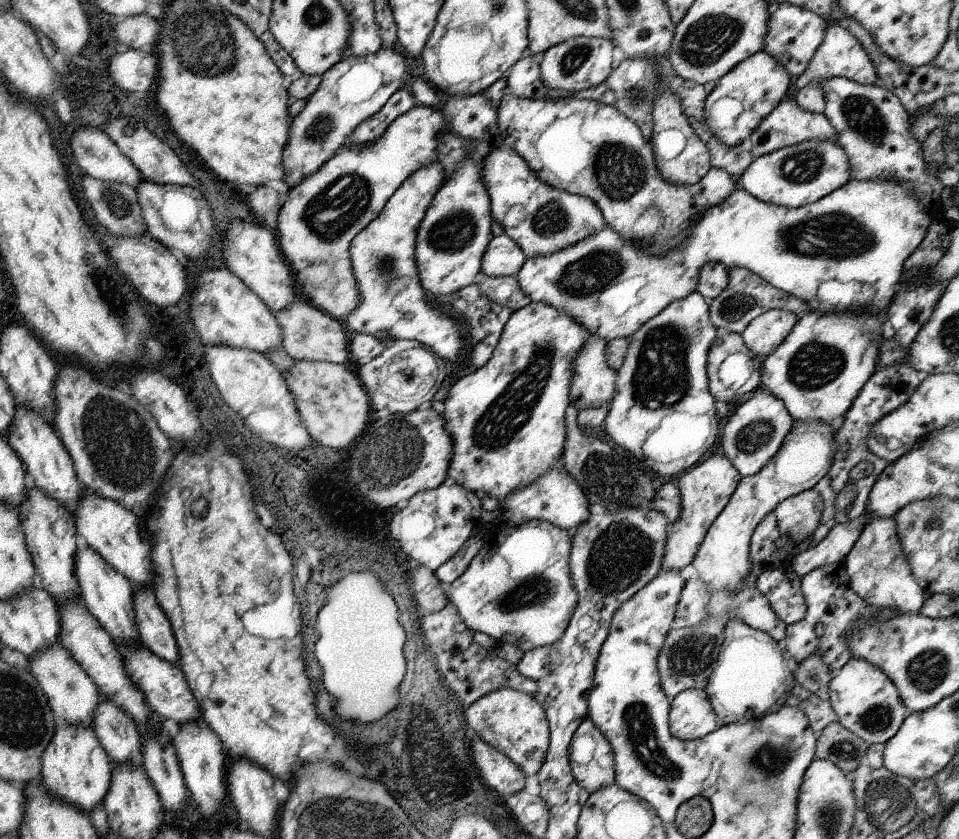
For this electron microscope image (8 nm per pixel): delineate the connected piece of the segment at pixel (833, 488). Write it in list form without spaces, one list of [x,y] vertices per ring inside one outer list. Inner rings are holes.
[[[893,364],[893,366],[887,366],[887,368],[877,368],[877,372],[875,372],[873,378],[869,380],[869,384],[865,384],[865,388],[863,388],[861,394],[857,396],[853,408],[849,408],[849,414],[847,414],[847,416],[841,420],[841,424],[837,426],[837,432],[835,432],[837,456],[833,456],[833,468],[829,468],[829,476],[825,476],[825,480],[821,480],[821,482],[817,482],[817,484],[813,486],[813,490],[821,494],[821,500],[823,500],[823,504],[825,504],[825,512],[823,512],[823,516],[821,516],[821,526],[819,526],[817,532],[813,532],[813,536],[811,536],[809,548],[817,546],[817,544],[827,536],[827,532],[835,526],[835,520],[833,520],[835,508],[833,508],[833,506],[835,506],[837,490],[849,484],[849,470],[851,470],[855,464],[865,462],[867,454],[871,454],[871,452],[867,450],[867,434],[869,434],[871,426],[877,424],[877,420],[881,420],[885,414],[889,414],[889,412],[893,412],[895,408],[899,408],[901,404],[905,404],[905,402],[911,398],[911,394],[915,392],[915,388],[919,388],[921,380],[925,380],[925,378],[927,378],[927,376],[925,376],[923,372],[919,374],[917,370],[913,370],[913,368],[909,368],[909,366],[897,366],[897,364]]]

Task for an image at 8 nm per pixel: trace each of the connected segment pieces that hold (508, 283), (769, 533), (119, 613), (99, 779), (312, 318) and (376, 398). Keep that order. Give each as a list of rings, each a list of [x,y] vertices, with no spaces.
[[[477,276],[479,290],[489,298],[489,302],[499,304],[503,308],[509,308],[511,312],[517,312],[531,304],[531,300],[523,294],[523,290],[517,284],[515,276],[509,278],[491,278],[491,276]]]
[[[773,514],[765,516],[761,524],[757,524],[757,530],[751,538],[751,556],[753,556],[753,576],[749,576],[749,584],[745,588],[739,588],[737,592],[713,592],[709,596],[709,604],[705,610],[705,620],[697,626],[689,628],[671,628],[669,636],[665,640],[665,646],[661,648],[661,654],[657,658],[657,670],[659,670],[659,684],[665,698],[671,702],[685,690],[705,690],[709,686],[709,678],[713,674],[713,668],[717,666],[717,660],[721,656],[723,644],[725,644],[725,624],[729,624],[729,618],[741,618],[755,630],[761,630],[769,634],[775,642],[785,638],[785,624],[771,612],[769,602],[765,594],[757,590],[757,576],[767,572],[769,568],[783,566],[789,568],[789,560],[793,556],[799,556],[799,550],[791,550],[789,556],[781,558],[781,550],[777,548],[777,540],[781,538],[781,532],[777,530],[777,518]]]
[[[93,548],[77,550],[75,574],[81,586],[81,600],[85,608],[89,608],[89,612],[101,622],[101,628],[109,632],[109,636],[119,644],[125,646],[131,646],[131,642],[137,644],[139,640],[133,640],[137,638],[139,632],[135,632],[137,626],[135,626],[135,612],[133,612],[133,586],[129,584],[129,580],[123,574],[119,574],[111,564],[107,564],[103,556],[99,556]]]
[[[69,724],[65,728],[57,728],[57,734],[45,748],[41,756],[41,784],[61,802],[73,804],[83,812],[91,812],[97,802],[103,802],[109,786],[111,786],[113,764],[105,748],[101,746],[95,730],[91,726]]]
[[[301,298],[301,300],[295,300],[291,308],[285,308],[285,312],[273,312],[273,316],[281,324],[281,332],[285,334],[283,350],[287,352],[287,356],[291,360],[295,360],[295,362],[299,362],[299,360],[303,360],[303,362],[329,362],[329,364],[345,366],[347,350],[351,346],[347,346],[345,332],[343,332],[341,324],[337,320],[329,318],[329,314],[323,314],[321,310],[309,306]]]
[[[393,340],[381,352],[381,356],[373,358],[369,364],[363,364],[357,370],[357,378],[361,380],[361,386],[369,392],[373,412],[387,410],[389,414],[401,414],[409,416],[409,412],[417,412],[417,406],[423,406],[427,402],[427,392],[435,382],[437,364],[435,356],[427,346],[411,340]]]

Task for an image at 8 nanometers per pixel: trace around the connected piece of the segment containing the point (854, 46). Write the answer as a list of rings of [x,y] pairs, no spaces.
[[[839,24],[829,26],[829,30],[825,32],[825,40],[821,40],[821,48],[817,48],[817,54],[813,56],[809,68],[805,68],[803,74],[799,74],[793,84],[797,90],[801,90],[801,86],[807,86],[809,82],[821,82],[821,80],[831,80],[831,78],[847,78],[861,86],[877,84],[877,70],[873,68],[869,54],[865,54],[865,48],[861,46],[861,42],[847,28]]]

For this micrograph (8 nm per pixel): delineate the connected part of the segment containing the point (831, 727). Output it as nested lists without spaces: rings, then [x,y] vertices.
[[[827,724],[817,738],[817,760],[833,762],[841,772],[855,772],[867,760],[867,744],[855,734],[841,728],[841,724]]]

